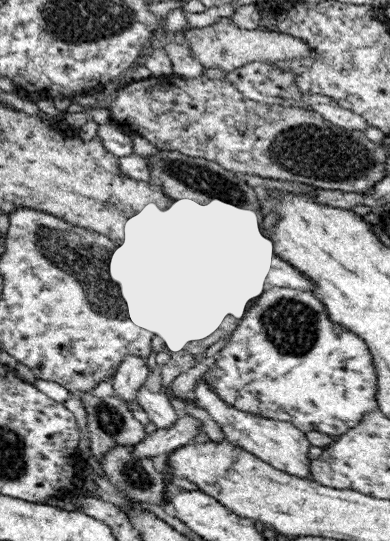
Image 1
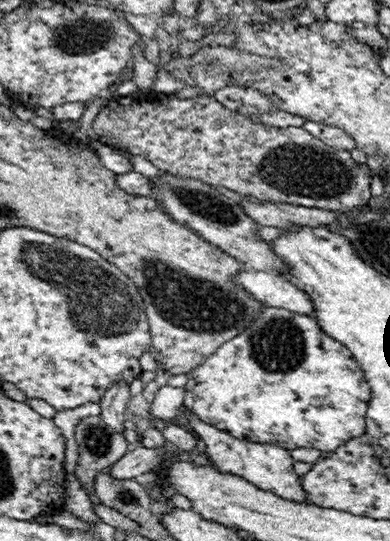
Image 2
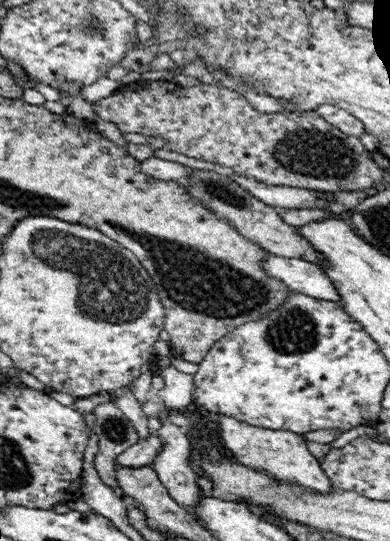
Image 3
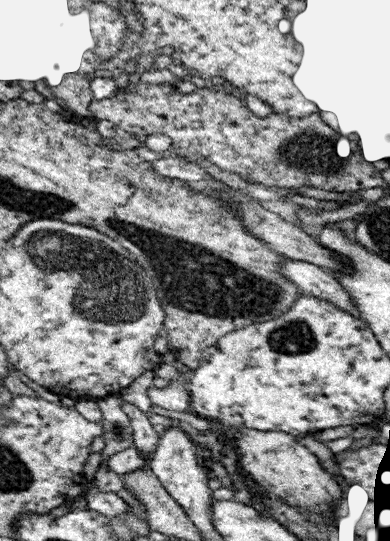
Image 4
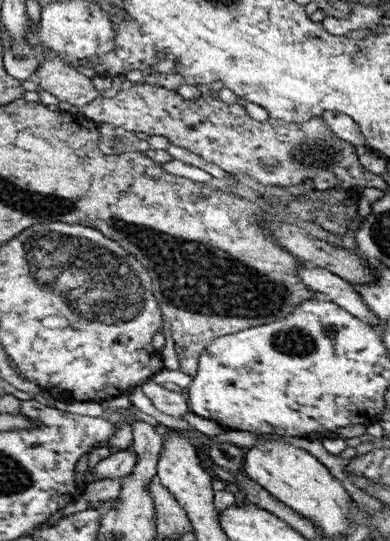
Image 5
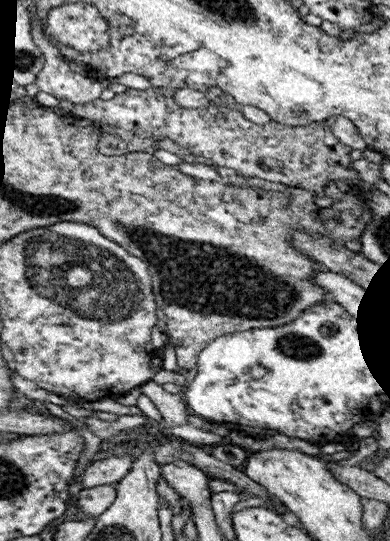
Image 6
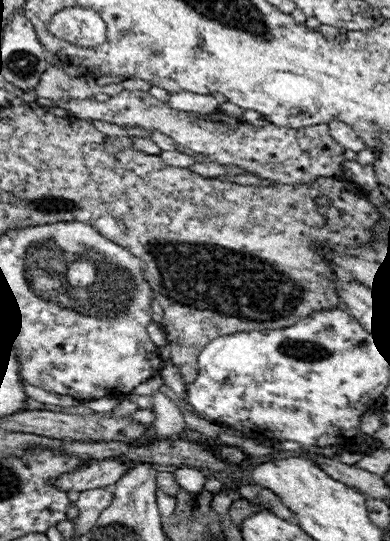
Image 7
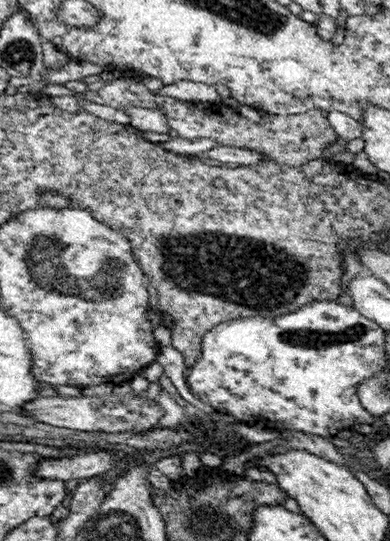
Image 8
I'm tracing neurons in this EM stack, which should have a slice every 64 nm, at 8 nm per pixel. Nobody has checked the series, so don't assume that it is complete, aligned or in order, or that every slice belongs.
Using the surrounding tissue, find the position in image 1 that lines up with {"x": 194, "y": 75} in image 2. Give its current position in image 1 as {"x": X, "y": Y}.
{"x": 205, "y": 59}

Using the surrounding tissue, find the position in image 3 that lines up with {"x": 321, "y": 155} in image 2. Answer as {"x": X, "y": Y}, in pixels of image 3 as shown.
{"x": 333, "y": 137}

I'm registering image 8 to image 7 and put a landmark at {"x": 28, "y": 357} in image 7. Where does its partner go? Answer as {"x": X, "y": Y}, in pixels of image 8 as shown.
{"x": 27, "y": 344}

